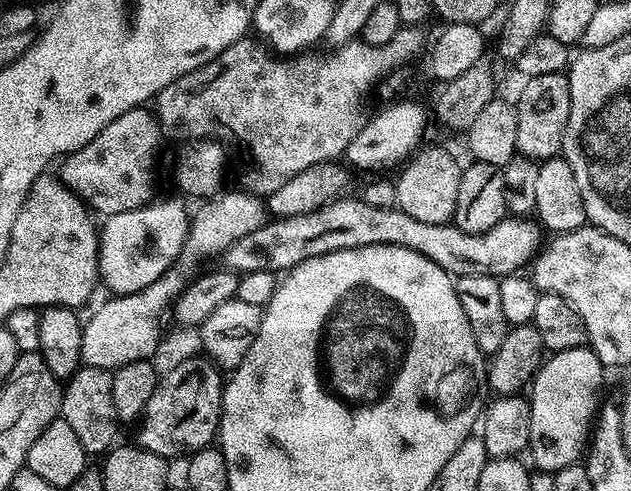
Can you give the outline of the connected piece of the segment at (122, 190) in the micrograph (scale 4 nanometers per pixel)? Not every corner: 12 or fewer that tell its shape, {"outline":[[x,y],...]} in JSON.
{"outline":[[142,107],[60,162],[94,214],[154,200],[161,122]]}

